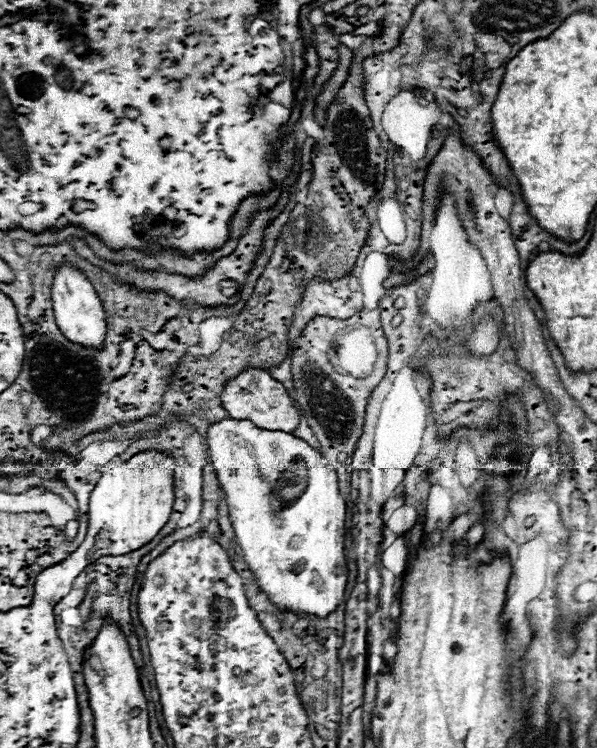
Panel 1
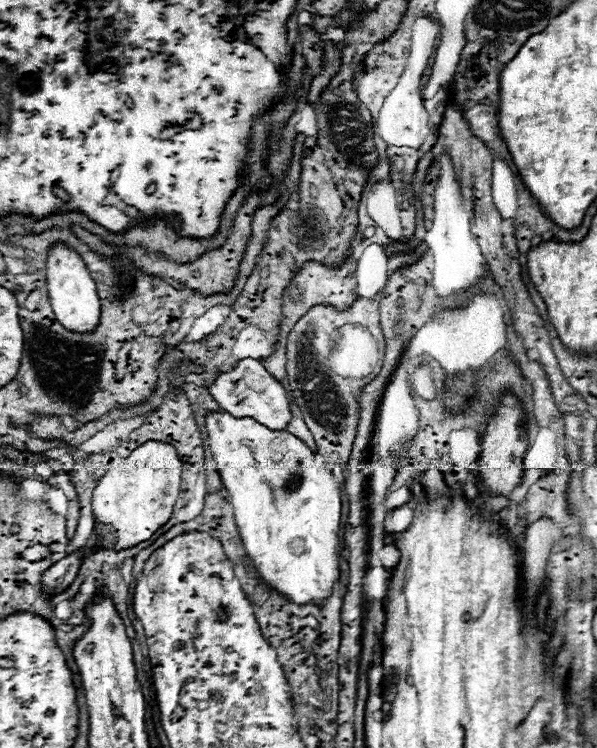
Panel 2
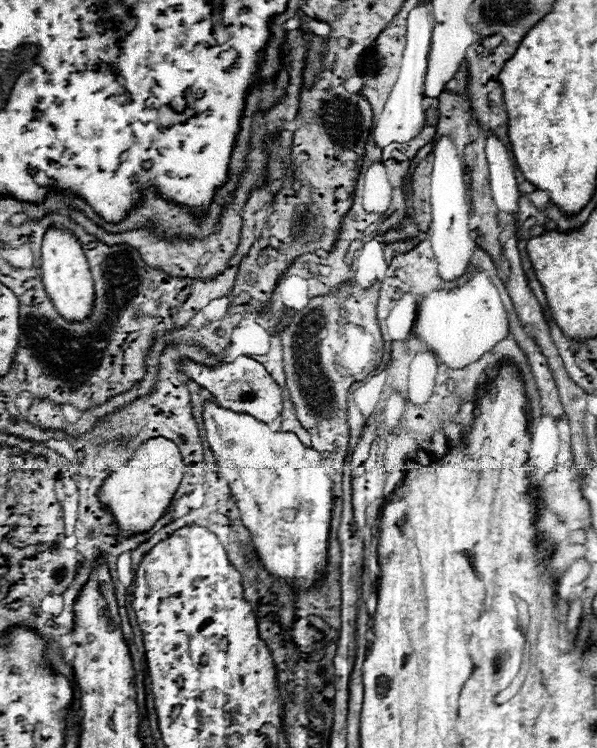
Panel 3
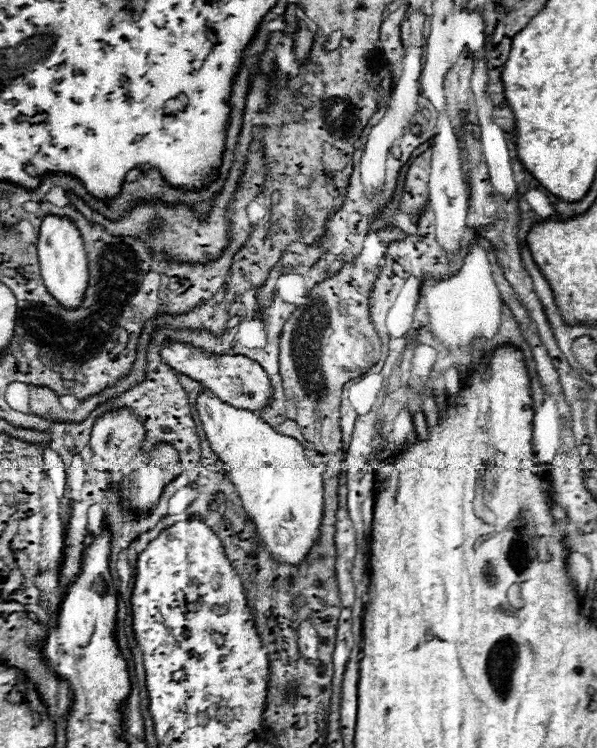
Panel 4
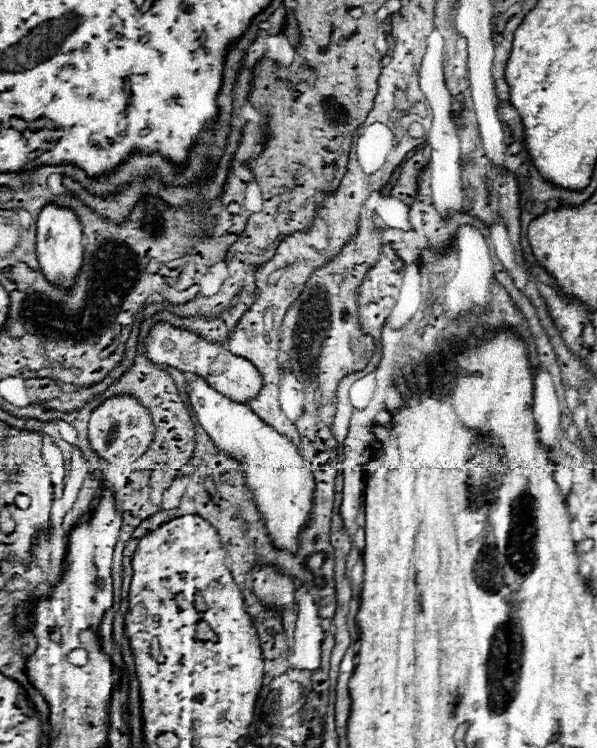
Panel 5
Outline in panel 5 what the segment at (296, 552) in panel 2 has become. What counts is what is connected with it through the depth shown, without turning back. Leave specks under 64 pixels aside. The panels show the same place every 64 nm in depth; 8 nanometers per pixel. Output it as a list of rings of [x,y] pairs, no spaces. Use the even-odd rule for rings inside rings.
[[[196,374],[186,376],[188,402],[196,412],[198,422],[210,434],[214,444],[224,450],[230,458],[238,460],[244,470],[246,484],[252,488],[254,502],[264,516],[268,536],[274,546],[288,550],[296,548],[298,530],[308,520],[308,510],[312,506],[314,478],[310,468],[304,466],[296,446],[266,422],[262,422],[246,404],[234,402],[228,396],[212,388],[204,378]]]

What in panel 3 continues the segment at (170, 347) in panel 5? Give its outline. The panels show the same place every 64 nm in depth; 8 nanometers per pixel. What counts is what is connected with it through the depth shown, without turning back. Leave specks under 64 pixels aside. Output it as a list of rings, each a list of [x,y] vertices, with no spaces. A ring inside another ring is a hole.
[[[238,356],[234,362],[216,364],[216,366],[204,366],[204,364],[198,364],[198,362],[186,358],[186,360],[178,362],[178,366],[190,380],[194,380],[200,386],[204,386],[206,390],[210,390],[210,394],[216,398],[216,402],[222,404],[224,408],[230,408],[234,412],[246,412],[266,424],[272,422],[276,416],[280,416],[282,390],[272,380],[272,376],[264,370],[264,366],[248,356]]]

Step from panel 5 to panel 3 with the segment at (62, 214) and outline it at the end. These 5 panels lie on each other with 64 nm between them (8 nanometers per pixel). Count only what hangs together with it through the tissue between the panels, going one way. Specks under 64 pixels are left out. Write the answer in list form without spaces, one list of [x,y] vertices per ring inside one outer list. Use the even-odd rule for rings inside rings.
[[[56,226],[44,232],[42,248],[40,248],[40,270],[42,270],[44,288],[62,316],[66,316],[68,320],[82,320],[90,314],[92,300],[94,300],[94,282],[90,276],[90,268],[82,244],[72,232]]]

